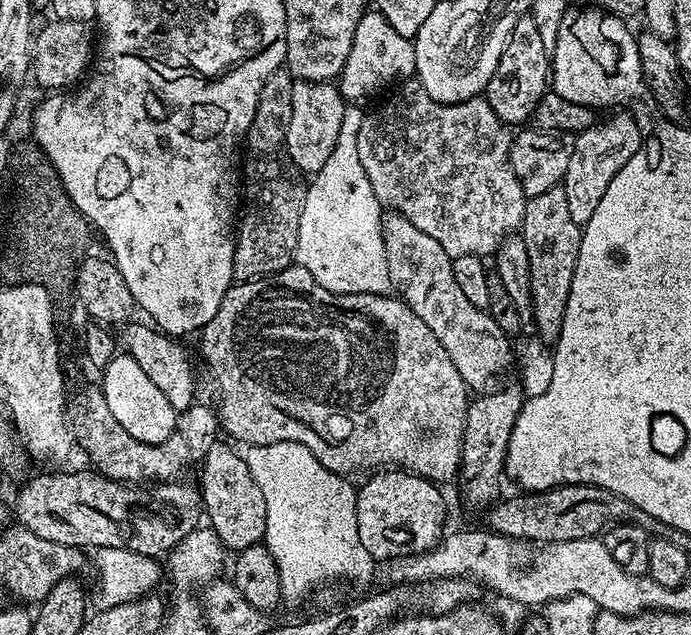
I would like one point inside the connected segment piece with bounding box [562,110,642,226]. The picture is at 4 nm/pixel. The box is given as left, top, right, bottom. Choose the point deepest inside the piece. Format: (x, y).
(598, 153)

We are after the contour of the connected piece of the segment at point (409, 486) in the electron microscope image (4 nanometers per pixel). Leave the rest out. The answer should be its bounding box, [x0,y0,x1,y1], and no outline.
[356,470,446,561]

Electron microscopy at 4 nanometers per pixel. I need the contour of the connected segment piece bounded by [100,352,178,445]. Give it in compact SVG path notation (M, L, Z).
M125 352L117 354L102 372L106 375L106 381L101 382L100 386L105 391L107 406L110 407L115 420L128 434L150 445L161 444L168 437L175 435L178 414L167 401L166 394L147 377L146 372L131 355Z

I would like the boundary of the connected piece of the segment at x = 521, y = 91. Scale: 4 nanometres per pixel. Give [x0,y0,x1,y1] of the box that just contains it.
[486,14,550,125]

